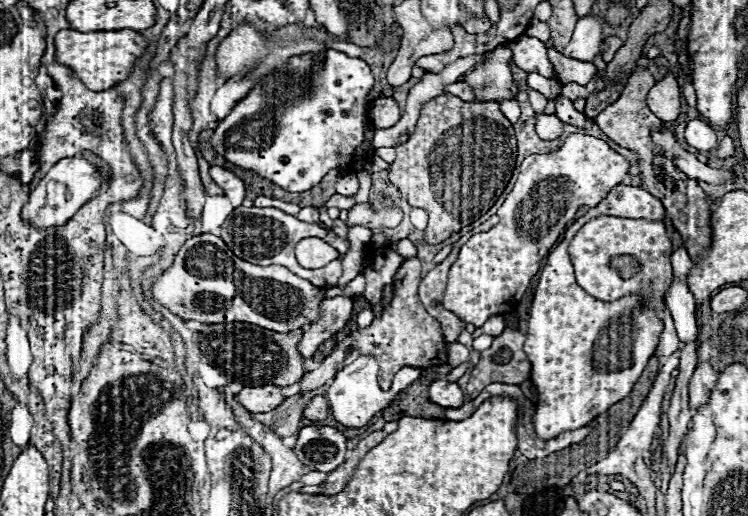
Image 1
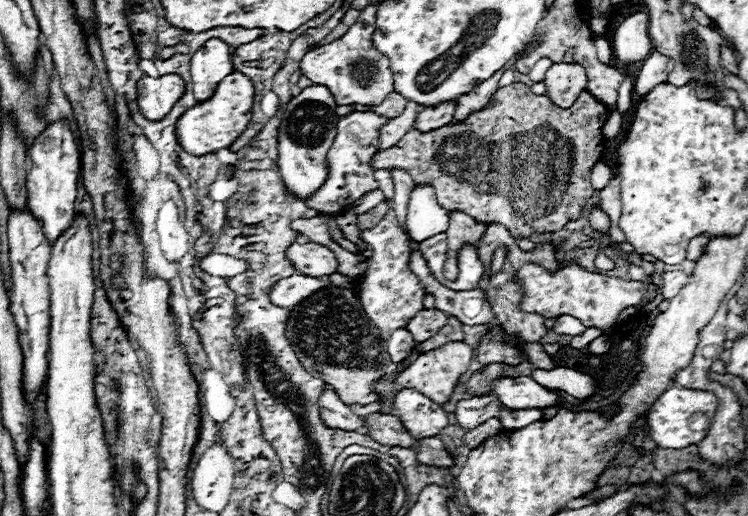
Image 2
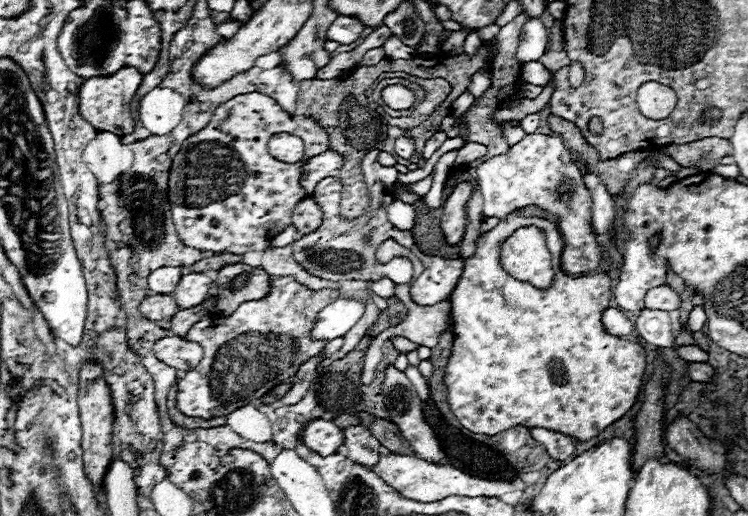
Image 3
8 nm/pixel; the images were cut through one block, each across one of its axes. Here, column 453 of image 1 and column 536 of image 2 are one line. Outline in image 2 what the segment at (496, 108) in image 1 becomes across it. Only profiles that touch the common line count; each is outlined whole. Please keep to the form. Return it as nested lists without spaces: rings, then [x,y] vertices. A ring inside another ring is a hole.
[[[516,82],[516,84],[510,84],[510,86],[504,86],[500,88],[492,98],[490,98],[490,104],[486,104],[486,108],[478,110],[478,112],[472,112],[462,124],[448,124],[448,126],[442,126],[434,132],[418,132],[418,130],[410,130],[394,148],[386,150],[386,152],[378,152],[372,160],[372,166],[374,168],[402,168],[406,172],[410,172],[410,176],[414,178],[414,184],[430,184],[434,190],[436,190],[436,200],[438,204],[452,212],[466,212],[468,216],[472,216],[474,220],[478,222],[486,222],[486,224],[502,224],[506,226],[506,230],[514,236],[514,238],[528,238],[530,234],[538,232],[538,234],[544,234],[544,232],[558,232],[562,230],[562,226],[574,218],[580,216],[580,210],[582,206],[588,202],[588,198],[592,196],[594,188],[590,184],[590,172],[594,168],[594,164],[600,160],[602,152],[604,152],[604,134],[602,134],[602,126],[608,118],[608,108],[604,104],[600,104],[590,92],[582,92],[578,96],[578,100],[574,102],[574,106],[570,108],[560,108],[556,106],[548,96],[536,96],[532,90],[528,90],[528,86]]]

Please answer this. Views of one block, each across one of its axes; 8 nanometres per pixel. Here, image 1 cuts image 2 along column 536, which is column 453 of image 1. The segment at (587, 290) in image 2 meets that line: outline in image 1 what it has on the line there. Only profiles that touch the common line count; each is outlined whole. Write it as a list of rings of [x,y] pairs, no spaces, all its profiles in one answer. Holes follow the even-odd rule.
[[[570,134],[560,150],[550,154],[528,156],[520,166],[520,174],[512,192],[506,196],[504,204],[498,208],[500,222],[488,232],[474,234],[462,246],[458,260],[452,264],[446,294],[442,300],[444,308],[456,314],[460,320],[474,324],[476,328],[480,328],[488,318],[496,314],[510,312],[508,308],[514,308],[520,302],[522,294],[530,286],[532,276],[540,270],[544,258],[550,254],[552,246],[556,246],[562,232],[576,220],[578,208],[596,206],[600,200],[604,200],[604,196],[616,184],[622,182],[626,172],[628,172],[626,158],[610,150],[610,146],[604,140],[594,138],[590,134]]]

